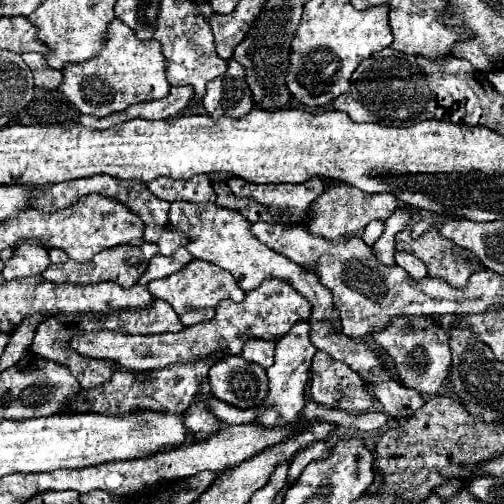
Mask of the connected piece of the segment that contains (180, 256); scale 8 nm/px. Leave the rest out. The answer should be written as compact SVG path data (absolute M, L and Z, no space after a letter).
M179 248L173 256L157 254L157 256L149 262L149 266L147 266L145 274L141 276L139 284L147 286L151 280L165 278L165 276L169 276L169 274L181 270L181 268L183 268L185 264L189 264L189 262L191 262L191 252L187 252L187 248Z

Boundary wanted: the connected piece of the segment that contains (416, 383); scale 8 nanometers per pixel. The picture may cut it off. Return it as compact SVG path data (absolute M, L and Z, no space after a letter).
M431 316L419 318L397 318L383 330L373 334L373 340L391 356L395 362L397 376L403 386L417 390L421 396L435 394L447 378L451 366L451 352L449 352L449 338L447 334L435 324Z

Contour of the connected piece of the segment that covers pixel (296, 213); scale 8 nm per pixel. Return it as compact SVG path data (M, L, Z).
M237 176L227 180L227 186L231 192L239 198L251 198L267 208L271 208L275 214L281 210L287 210L289 224L303 222L303 216L309 208L309 204L323 194L325 184L319 178L311 178L303 184L247 184L245 180L239 180Z

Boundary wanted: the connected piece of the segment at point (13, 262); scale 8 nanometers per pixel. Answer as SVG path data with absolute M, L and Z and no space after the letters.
M21 244L21 246L15 248L13 258L5 262L3 276L5 276L5 280L37 276L49 264L51 264L51 260L49 260L49 254L47 254L45 248L33 246L33 244Z

